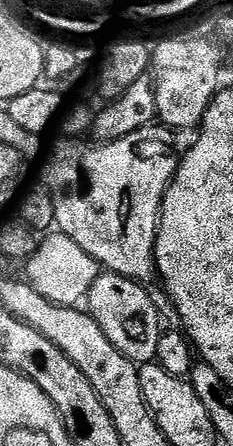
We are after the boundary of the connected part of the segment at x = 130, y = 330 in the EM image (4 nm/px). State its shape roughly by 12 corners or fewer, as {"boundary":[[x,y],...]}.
{"boundary":[[101,272],[87,312],[137,363],[156,360],[160,313],[145,286]]}

